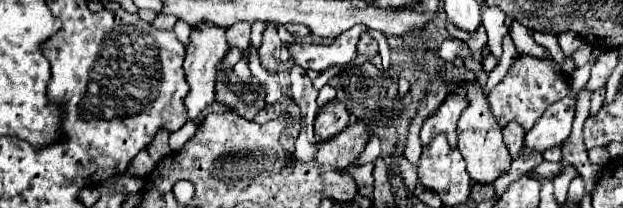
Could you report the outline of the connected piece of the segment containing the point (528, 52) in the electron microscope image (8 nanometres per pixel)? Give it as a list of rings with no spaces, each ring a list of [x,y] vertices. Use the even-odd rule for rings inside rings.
[[[512,22],[512,26],[510,26],[510,36],[512,36],[514,44],[516,44],[518,54],[524,54],[524,56],[532,56],[532,58],[538,58],[538,60],[552,62],[552,56],[550,56],[544,48],[540,48],[540,46],[534,42],[530,30],[526,30],[526,28],[520,26],[518,22]]]

